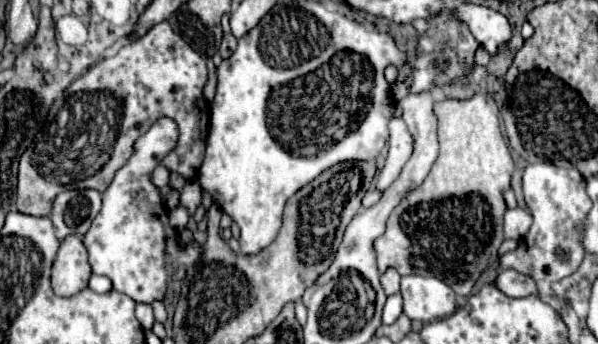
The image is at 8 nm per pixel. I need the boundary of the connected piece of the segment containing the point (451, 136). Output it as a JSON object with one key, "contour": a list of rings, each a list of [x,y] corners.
{"contour":[[[474,95],[466,101],[440,101],[434,105],[434,115],[438,119],[438,159],[424,183],[410,191],[392,211],[384,235],[374,241],[374,251],[380,273],[384,273],[388,267],[394,267],[400,275],[432,275],[450,285],[460,297],[468,297],[482,271],[498,261],[498,247],[504,239],[502,217],[506,211],[502,195],[510,187],[514,161],[500,133],[498,107],[490,95]]]}

